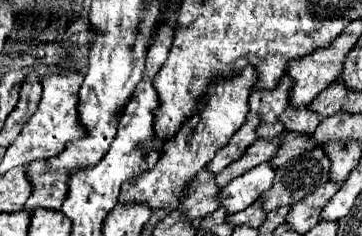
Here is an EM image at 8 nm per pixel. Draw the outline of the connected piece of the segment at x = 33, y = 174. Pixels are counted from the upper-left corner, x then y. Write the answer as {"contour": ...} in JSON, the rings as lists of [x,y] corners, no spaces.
{"contour":[[[35,160],[35,164],[29,164],[25,168],[25,172],[31,184],[31,196],[25,202],[23,210],[59,210],[63,196],[67,196],[69,176],[59,176],[59,172],[47,172],[47,160]]]}

